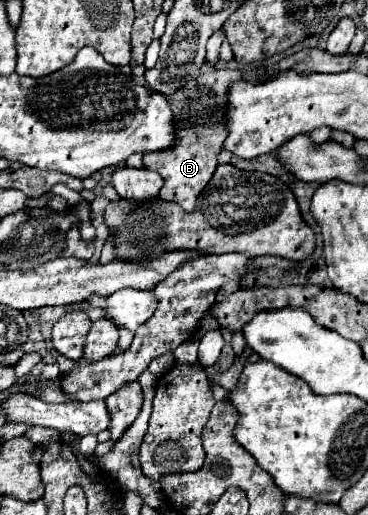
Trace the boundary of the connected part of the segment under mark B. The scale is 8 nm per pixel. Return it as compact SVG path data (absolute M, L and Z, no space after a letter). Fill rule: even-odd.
M209 63L203 65L201 69L201 75L195 79L195 95L199 95L195 101L185 101L185 103L175 103L173 97L169 97L171 107L175 111L175 117L177 117L177 147L169 149L169 151L157 151L157 153L145 153L143 155L143 163L147 169L151 171L157 171L163 179L165 179L165 185L161 189L161 199L165 201L171 201L171 203L179 203L185 211L193 211L195 203L197 203L197 195L205 189L205 185L209 183L209 179L213 177L213 171L217 169L217 155L221 153L221 145L223 145L223 139L227 137L227 129L225 129L225 103L227 103L227 89L233 81L239 81L239 79L251 79L253 75L257 73L241 73L241 71L231 71L231 69L215 69L215 67L209 67Z

